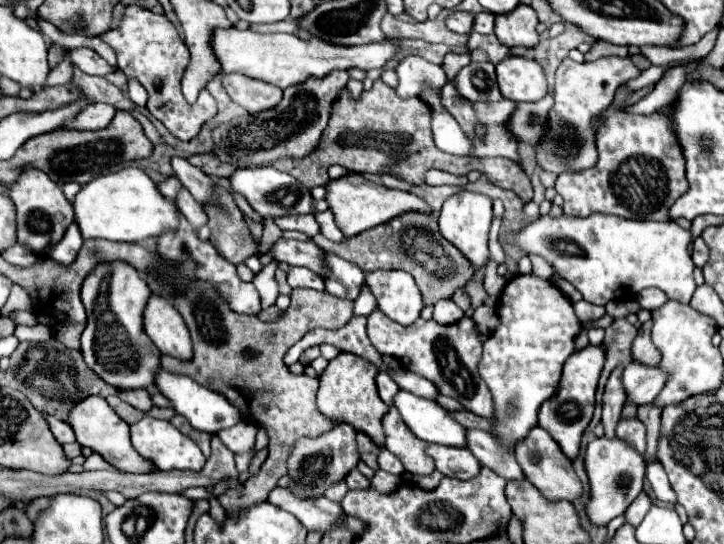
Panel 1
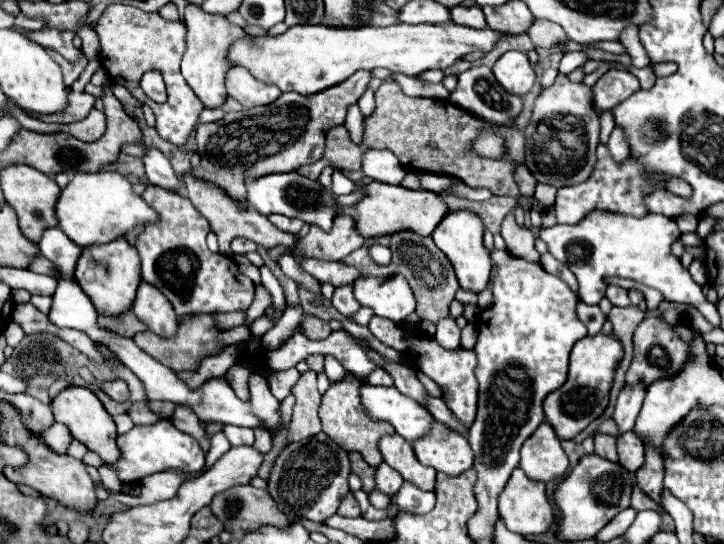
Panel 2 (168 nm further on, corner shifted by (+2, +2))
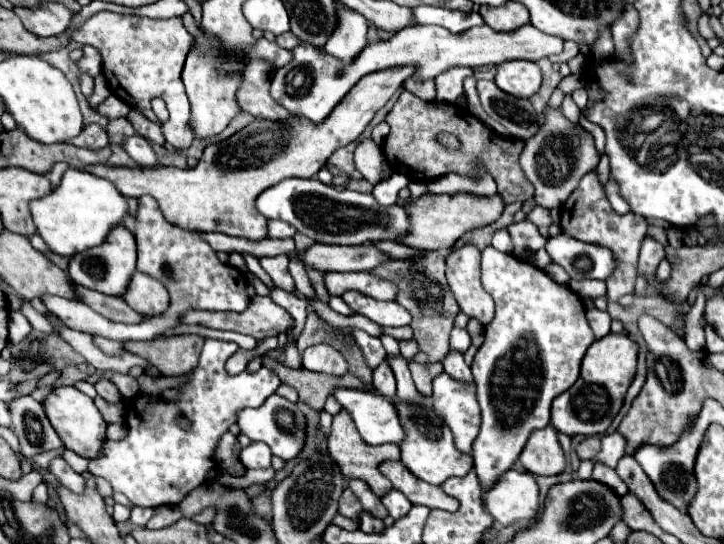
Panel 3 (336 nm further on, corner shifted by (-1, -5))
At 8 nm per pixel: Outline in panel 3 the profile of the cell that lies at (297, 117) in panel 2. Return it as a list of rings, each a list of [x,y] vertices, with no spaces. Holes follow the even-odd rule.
[[[396,67],[364,75],[340,101],[340,107],[336,107],[336,111],[332,111],[332,115],[318,125],[308,123],[308,119],[300,119],[298,115],[292,115],[288,121],[254,119],[226,141],[206,145],[194,169],[174,169],[162,165],[156,169],[126,169],[98,165],[88,167],[86,171],[112,181],[124,197],[152,195],[158,201],[164,217],[184,229],[220,231],[252,241],[264,239],[268,219],[256,211],[256,197],[266,187],[272,187],[282,179],[314,177],[338,147],[358,139],[374,113],[386,105],[392,93],[410,75],[412,67]]]

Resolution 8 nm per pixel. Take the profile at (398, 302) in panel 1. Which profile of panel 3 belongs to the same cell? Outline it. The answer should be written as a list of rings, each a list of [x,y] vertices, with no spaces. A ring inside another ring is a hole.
[[[348,291],[342,295],[342,299],[352,311],[380,323],[382,327],[402,327],[410,325],[412,321],[412,315],[408,315],[408,311],[396,301],[376,301],[372,297],[360,295],[358,291]]]

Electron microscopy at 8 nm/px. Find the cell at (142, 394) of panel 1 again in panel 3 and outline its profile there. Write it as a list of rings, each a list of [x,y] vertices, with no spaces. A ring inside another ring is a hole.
[[[100,379],[94,387],[96,387],[98,395],[100,395],[102,399],[106,399],[108,403],[120,403],[120,401],[122,401],[122,395],[120,395],[120,391],[118,391],[118,387],[116,387],[114,383],[110,383],[110,381],[106,381],[106,379]]]

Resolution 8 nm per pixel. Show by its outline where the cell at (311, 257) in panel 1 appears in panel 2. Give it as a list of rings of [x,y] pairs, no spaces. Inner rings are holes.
[[[301,258],[301,266],[303,266],[311,276],[315,276],[321,284],[323,284],[323,282],[329,282],[329,284],[333,284],[335,288],[353,284],[357,278],[363,276],[357,268],[347,266],[347,264],[343,264],[343,262],[335,262],[335,260]]]

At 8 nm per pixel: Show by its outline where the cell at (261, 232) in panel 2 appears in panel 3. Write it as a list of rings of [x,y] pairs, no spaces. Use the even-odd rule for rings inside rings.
[[[314,243],[302,255],[298,255],[306,267],[318,271],[370,271],[388,257],[374,245],[360,247],[336,247]]]

